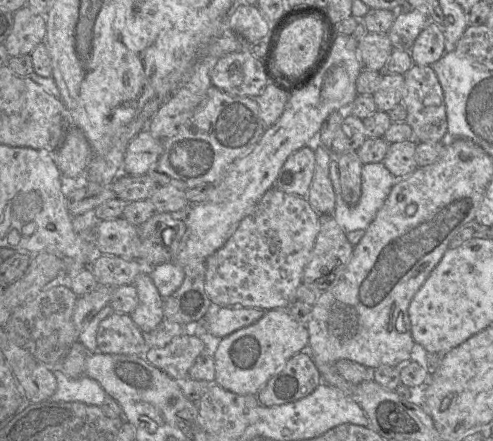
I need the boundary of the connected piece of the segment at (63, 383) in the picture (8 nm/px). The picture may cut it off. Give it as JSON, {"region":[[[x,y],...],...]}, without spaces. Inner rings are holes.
{"region":[[[61,370],[52,371],[57,380],[57,389],[49,399],[51,401],[81,402],[100,407],[107,397],[107,393],[99,383],[88,376],[71,379]]]}

